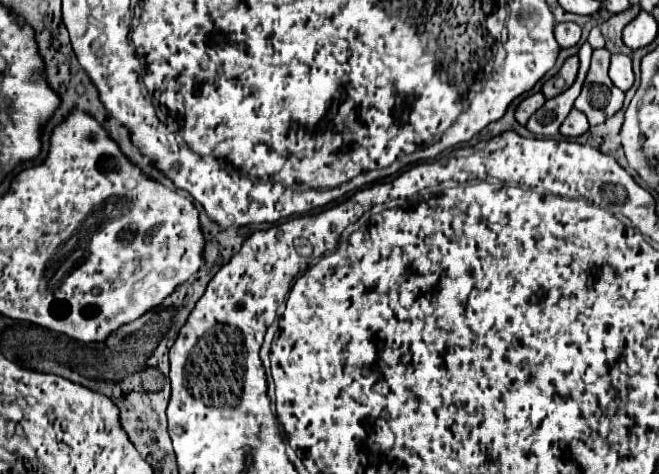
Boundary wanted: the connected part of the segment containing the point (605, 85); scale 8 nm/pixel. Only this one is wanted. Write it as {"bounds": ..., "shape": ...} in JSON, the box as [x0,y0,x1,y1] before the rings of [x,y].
{"bounds":[575,48,625,126],"shape":[[[607,48],[593,50],[591,68],[583,82],[581,94],[575,100],[575,108],[581,110],[589,118],[591,126],[601,124],[609,116],[613,116],[621,108],[623,98],[625,98],[625,94],[619,88],[615,88],[607,76],[609,56],[611,54]]]}

